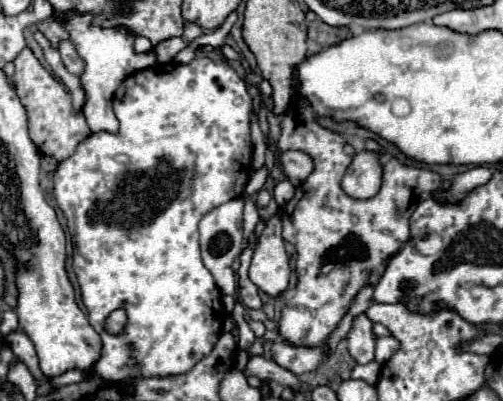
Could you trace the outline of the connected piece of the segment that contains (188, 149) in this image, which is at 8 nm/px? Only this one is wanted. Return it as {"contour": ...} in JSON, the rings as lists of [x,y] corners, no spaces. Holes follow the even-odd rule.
{"contour":[[[206,56],[196,58],[190,64],[168,62],[168,64],[156,64],[156,66],[158,68],[154,68],[154,70],[140,70],[140,72],[132,74],[116,90],[114,112],[120,120],[120,132],[116,136],[108,134],[108,132],[90,134],[88,138],[84,138],[76,146],[74,154],[70,158],[62,160],[58,164],[58,168],[54,170],[54,198],[67,220],[68,229],[73,233],[73,269],[76,270],[76,276],[80,282],[82,300],[86,302],[86,308],[88,308],[88,320],[90,320],[92,328],[102,338],[102,356],[96,362],[96,374],[108,382],[114,382],[114,384],[122,384],[134,376],[184,374],[198,360],[208,356],[210,350],[214,348],[214,344],[220,336],[220,330],[222,330],[222,322],[224,322],[224,306],[220,300],[222,294],[220,294],[210,270],[206,270],[206,266],[200,258],[198,222],[204,214],[214,210],[218,204],[224,204],[232,198],[242,196],[246,182],[248,182],[248,176],[250,176],[250,162],[252,162],[252,140],[250,140],[252,100],[248,96],[246,82],[236,74],[236,70],[226,60],[216,64],[214,60],[210,60]],[[120,306],[126,310],[126,314],[130,318],[130,326],[126,326],[124,334],[118,334],[118,336],[106,334],[102,328],[102,322],[112,310],[116,310]]]}

